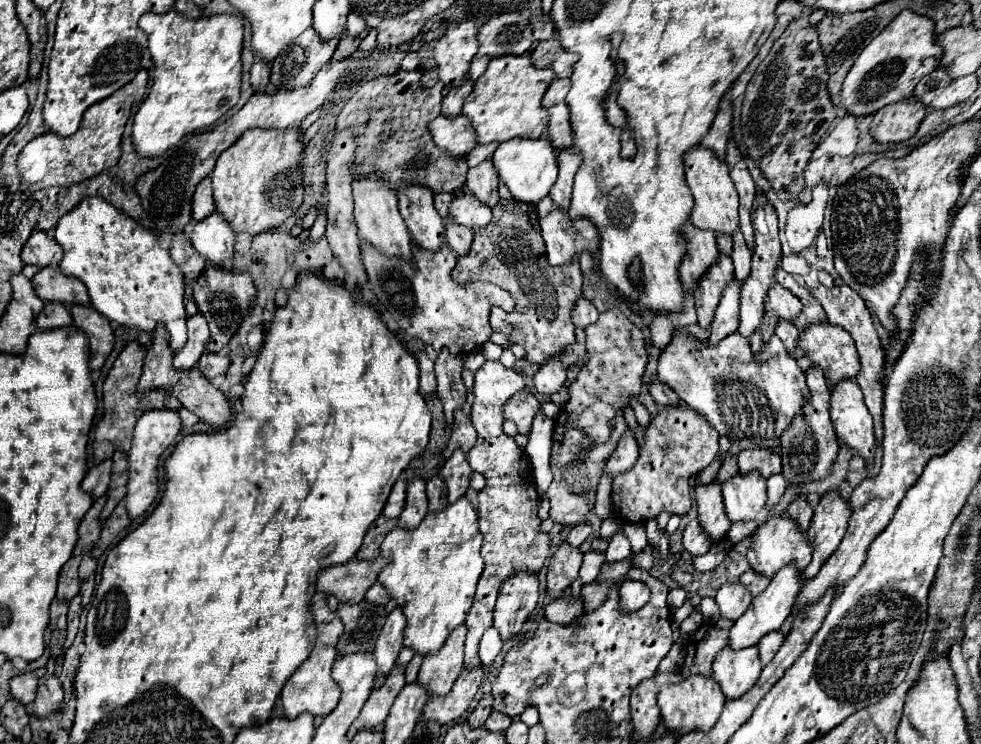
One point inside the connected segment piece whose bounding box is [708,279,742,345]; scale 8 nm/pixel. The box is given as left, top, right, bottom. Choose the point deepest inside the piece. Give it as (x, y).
(727, 316)

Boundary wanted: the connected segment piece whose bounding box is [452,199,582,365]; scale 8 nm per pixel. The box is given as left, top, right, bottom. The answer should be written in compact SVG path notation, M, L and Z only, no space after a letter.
M500 199L492 213L494 217L488 227L474 229L472 249L458 259L452 277L460 283L488 281L508 291L516 303L514 311L504 313L498 307L492 309L490 325L494 331L506 331L514 343L522 345L528 351L526 361L544 365L550 357L574 343L574 323L570 313L582 295L580 263L576 261L576 265L552 269L552 265L544 261L544 241L540 237L534 205L524 205L516 199Z

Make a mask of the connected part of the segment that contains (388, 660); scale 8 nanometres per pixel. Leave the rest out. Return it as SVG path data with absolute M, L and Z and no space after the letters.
M396 607L388 619L386 625L376 641L376 649L374 649L374 659L378 663L378 673L376 673L376 681L374 681L374 689L380 687L386 681L386 675L390 673L390 669L396 663L398 653L404 647L404 629L406 629L406 617L402 615L402 609Z

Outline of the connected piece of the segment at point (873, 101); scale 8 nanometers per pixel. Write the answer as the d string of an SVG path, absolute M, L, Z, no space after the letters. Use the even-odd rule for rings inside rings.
M902 11L872 43L864 49L852 65L842 87L842 103L848 113L856 117L874 115L878 109L890 103L912 97L918 81L938 67L942 49L934 41L934 23L928 17L920 17L912 11ZM920 69L920 77L918 77Z

